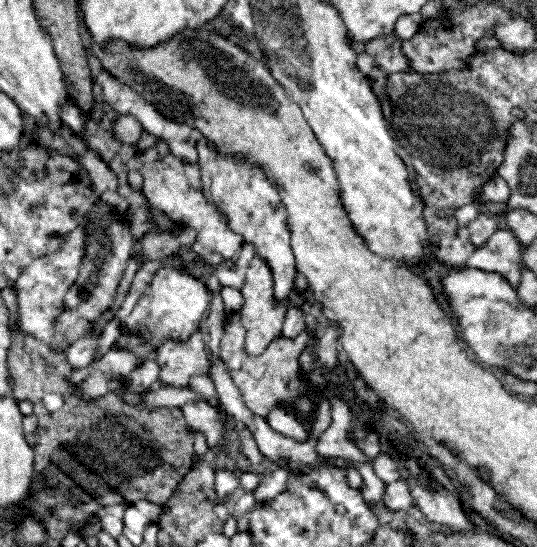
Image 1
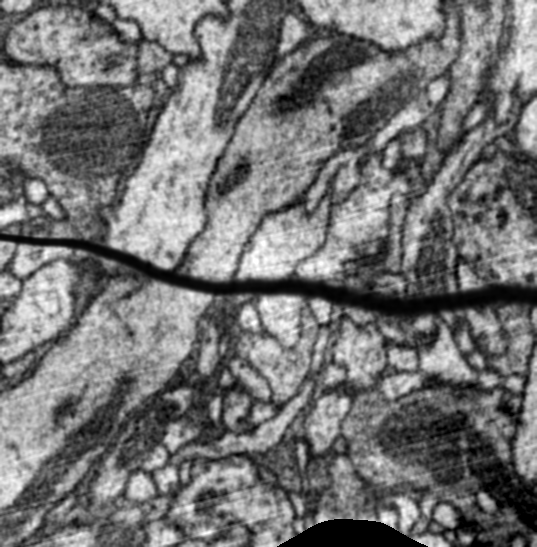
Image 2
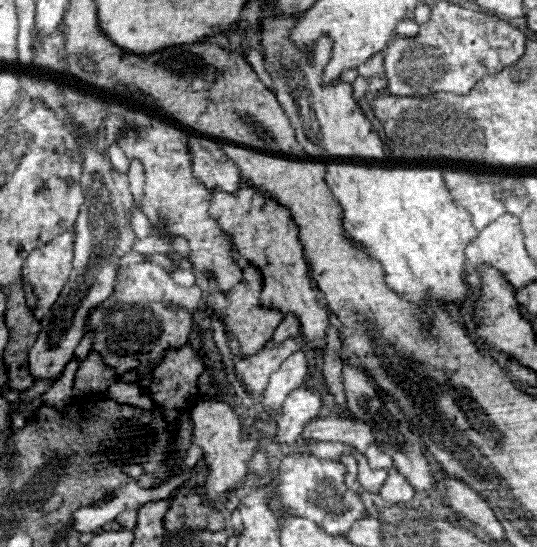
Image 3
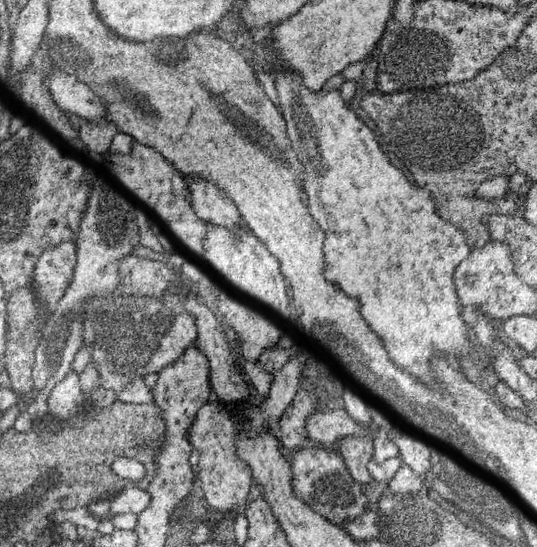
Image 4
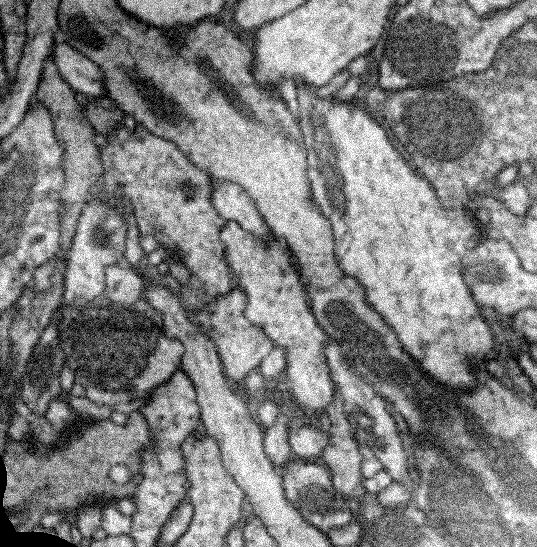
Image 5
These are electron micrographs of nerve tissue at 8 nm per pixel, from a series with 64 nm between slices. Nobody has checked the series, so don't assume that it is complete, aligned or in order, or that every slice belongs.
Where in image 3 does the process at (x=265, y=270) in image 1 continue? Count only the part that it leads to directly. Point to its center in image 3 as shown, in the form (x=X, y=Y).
(x=253, y=326)

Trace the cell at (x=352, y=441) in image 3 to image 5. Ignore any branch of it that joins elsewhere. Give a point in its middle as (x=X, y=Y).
(x=308, y=443)

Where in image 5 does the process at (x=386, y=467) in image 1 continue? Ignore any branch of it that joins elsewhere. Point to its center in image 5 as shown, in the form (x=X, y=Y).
(x=372, y=464)

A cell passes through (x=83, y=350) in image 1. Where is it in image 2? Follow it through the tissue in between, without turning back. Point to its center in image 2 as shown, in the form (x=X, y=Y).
(x=462, y=339)

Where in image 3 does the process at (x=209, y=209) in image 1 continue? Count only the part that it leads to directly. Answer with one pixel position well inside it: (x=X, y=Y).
(x=173, y=200)

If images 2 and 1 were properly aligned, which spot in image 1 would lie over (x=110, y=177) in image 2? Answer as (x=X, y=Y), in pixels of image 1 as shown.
(x=425, y=166)

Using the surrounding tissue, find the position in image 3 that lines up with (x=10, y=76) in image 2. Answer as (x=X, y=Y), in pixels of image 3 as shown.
(x=521, y=81)

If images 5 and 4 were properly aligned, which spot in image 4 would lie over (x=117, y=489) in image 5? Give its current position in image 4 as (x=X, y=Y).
(x=122, y=483)

